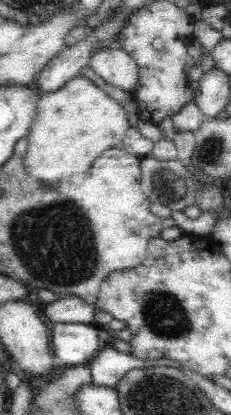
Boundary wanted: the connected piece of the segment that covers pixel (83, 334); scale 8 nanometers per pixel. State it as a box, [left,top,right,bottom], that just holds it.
[51,323,101,366]

